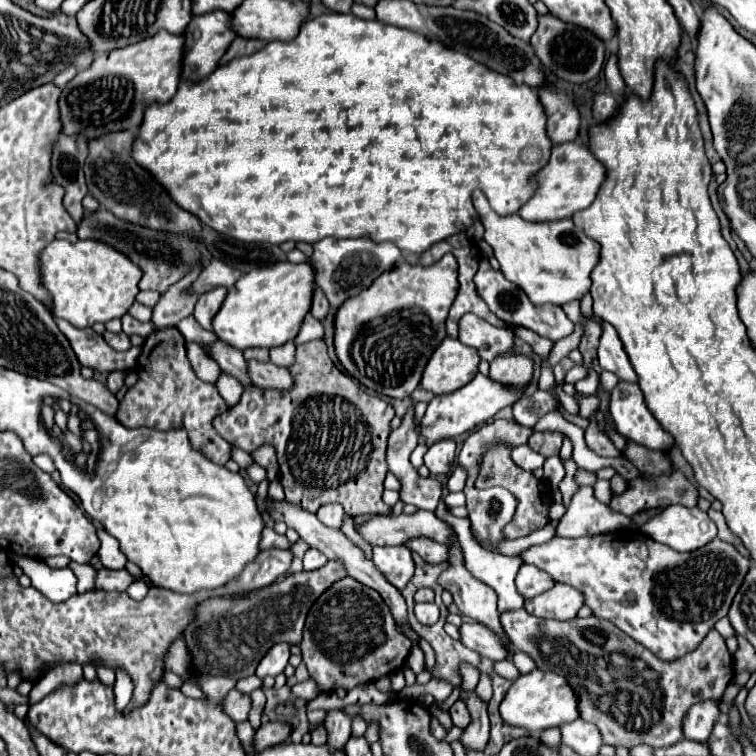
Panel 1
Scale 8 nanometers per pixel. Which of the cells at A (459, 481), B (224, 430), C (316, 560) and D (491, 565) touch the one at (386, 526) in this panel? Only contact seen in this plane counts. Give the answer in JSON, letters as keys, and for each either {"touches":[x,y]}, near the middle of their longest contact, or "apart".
{"A":"apart","B":{"touches":[384,515]},"C":"apart","D":{"touches":[446,523]}}

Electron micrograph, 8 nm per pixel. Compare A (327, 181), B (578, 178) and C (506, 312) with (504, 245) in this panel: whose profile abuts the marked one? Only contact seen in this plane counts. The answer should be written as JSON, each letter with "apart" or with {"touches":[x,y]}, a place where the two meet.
{"A":{"touches":[489,204]},"B":{"touches":[541,222]},"C":{"touches":[526,294]}}

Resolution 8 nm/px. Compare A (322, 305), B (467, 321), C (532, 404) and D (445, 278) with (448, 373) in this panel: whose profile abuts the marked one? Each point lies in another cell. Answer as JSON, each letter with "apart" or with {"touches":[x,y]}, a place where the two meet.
{"A":"apart","B":{"touches":[471,346]},"C":"apart","D":{"touches":[428,359]}}

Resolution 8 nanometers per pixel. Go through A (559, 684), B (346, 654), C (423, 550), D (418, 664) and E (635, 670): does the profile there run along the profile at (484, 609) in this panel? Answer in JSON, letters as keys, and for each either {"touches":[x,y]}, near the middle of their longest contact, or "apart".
{"A":"apart","B":"apart","C":{"touches":[445,555]},"D":"apart","E":{"touches":[501,626]}}

